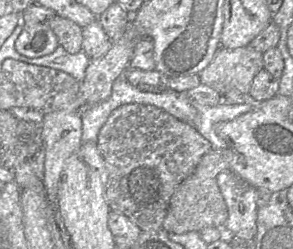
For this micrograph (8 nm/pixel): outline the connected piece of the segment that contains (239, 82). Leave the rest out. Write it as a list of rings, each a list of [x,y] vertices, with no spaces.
[[[249,46],[236,49],[220,47],[213,61],[200,74],[201,83],[212,87],[220,95],[230,89],[237,89],[242,93],[249,93],[256,74],[264,68],[263,53]]]

